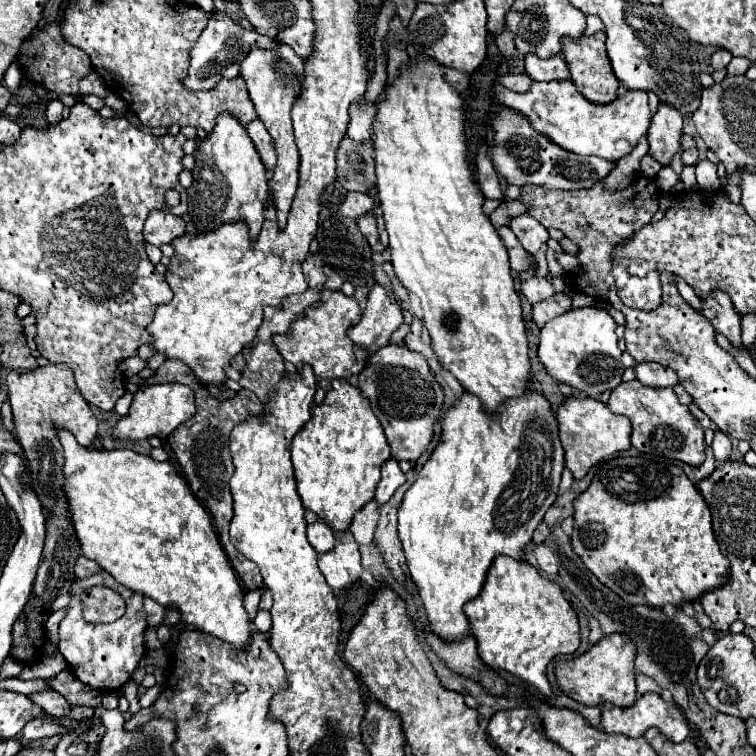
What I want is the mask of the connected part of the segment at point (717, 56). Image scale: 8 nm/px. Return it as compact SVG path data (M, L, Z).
M717 50L717 52L713 52L713 56L711 56L711 66L715 68L715 70L723 70L723 68L727 68L727 64L729 64L729 60L731 60L733 56L727 52L727 50Z

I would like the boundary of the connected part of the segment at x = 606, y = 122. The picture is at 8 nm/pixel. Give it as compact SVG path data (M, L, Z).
M571 80L563 82L533 82L531 90L525 94L511 92L503 86L495 88L497 100L507 104L509 108L521 112L529 118L529 124L549 138L553 144L561 146L563 150L581 154L581 156L599 156L611 162L627 156L639 142L643 134L647 134L651 112L647 104L647 94L641 90L629 90L621 98L613 100L611 104L599 106L585 100Z

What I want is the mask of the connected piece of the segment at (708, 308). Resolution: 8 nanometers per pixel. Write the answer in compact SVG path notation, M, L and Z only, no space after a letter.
M713 290L709 298L703 298L701 312L705 312L705 318L709 318L715 332L727 336L733 346L741 346L741 318L737 310L733 310L733 302L729 302L729 296L723 290Z

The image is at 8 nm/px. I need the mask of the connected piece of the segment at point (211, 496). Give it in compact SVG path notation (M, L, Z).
M165 360L159 366L157 374L153 378L145 380L143 386L147 386L147 384L163 384L163 382L181 382L181 384L191 384L193 386L197 412L195 412L195 416L191 420L177 426L169 434L167 442L169 442L171 450L175 452L181 468L183 468L183 474L185 474L185 480L189 484L191 492L195 494L195 498L211 514L213 526L215 526L217 536L219 536L219 542L221 542L233 570L241 578L245 592L263 588L263 578L261 578L261 572L257 570L257 566L251 560L247 560L241 552L237 552L235 546L229 540L229 522L233 518L233 498L231 498L231 492L229 492L229 480L233 476L233 462L231 462L231 454L229 454L229 432L233 430L233 426L247 420L251 414L259 414L263 404L249 390L239 390L231 400L215 400L213 396L209 396L207 388L201 386L201 382L197 382L197 378L193 378L193 374L189 374L189 366L185 366L183 362Z

